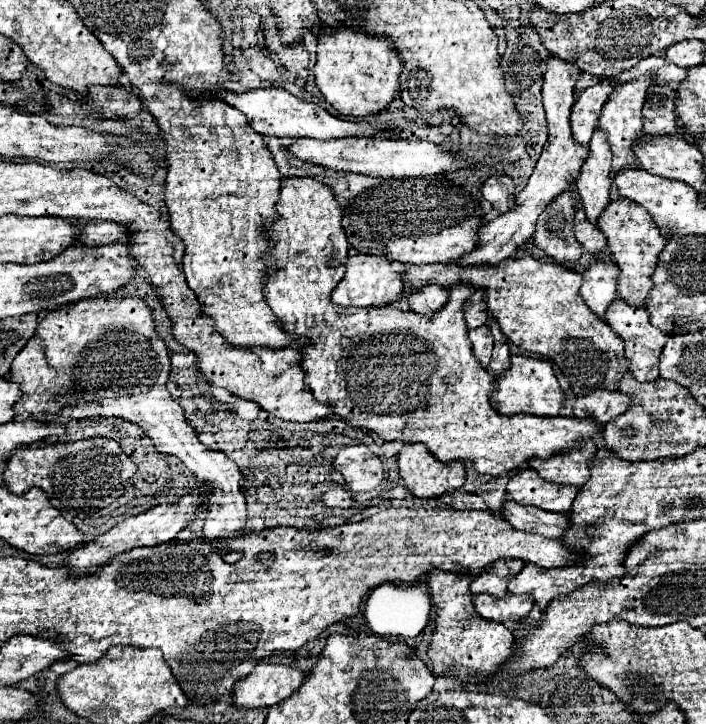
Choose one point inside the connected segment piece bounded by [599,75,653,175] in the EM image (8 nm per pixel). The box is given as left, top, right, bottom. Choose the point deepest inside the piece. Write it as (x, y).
(621, 118)

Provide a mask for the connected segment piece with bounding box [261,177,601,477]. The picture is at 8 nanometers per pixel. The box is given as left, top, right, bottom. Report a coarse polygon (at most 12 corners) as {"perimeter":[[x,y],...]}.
{"perimeter":[[281,181],[261,255],[305,385],[349,427],[493,477],[601,429],[497,413],[459,281],[433,315],[331,301],[341,207]]}

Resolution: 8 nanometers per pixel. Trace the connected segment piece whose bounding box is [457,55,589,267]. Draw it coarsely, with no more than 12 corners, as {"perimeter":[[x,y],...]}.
{"perimeter":[[547,57],[549,139],[515,209],[477,231],[459,265],[499,265],[535,233],[589,153],[571,135],[579,69]]}

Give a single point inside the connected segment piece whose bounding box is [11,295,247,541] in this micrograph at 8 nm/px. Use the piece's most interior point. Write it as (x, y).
(91, 359)

